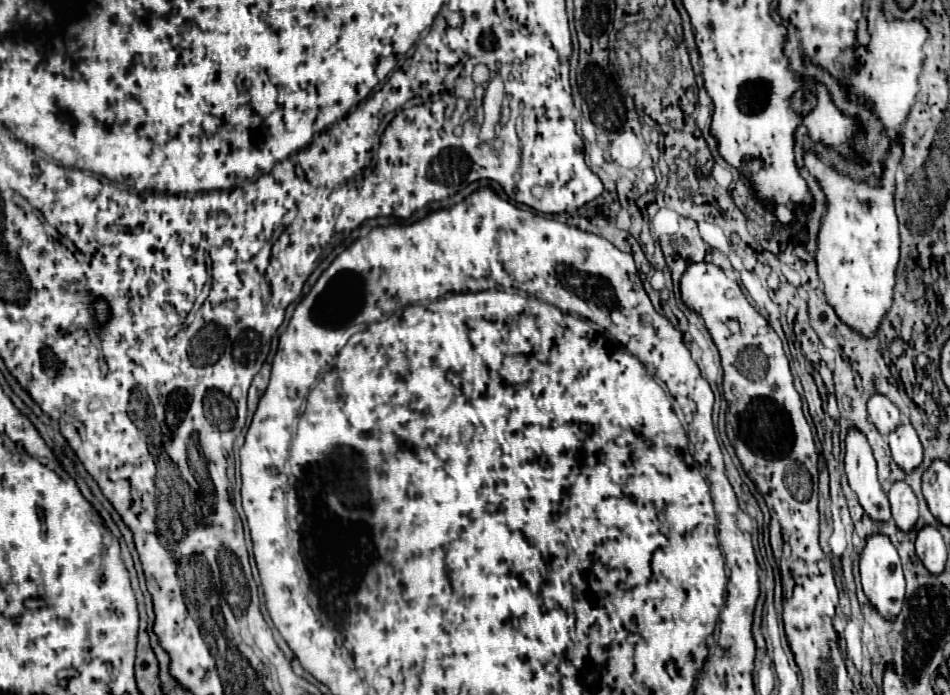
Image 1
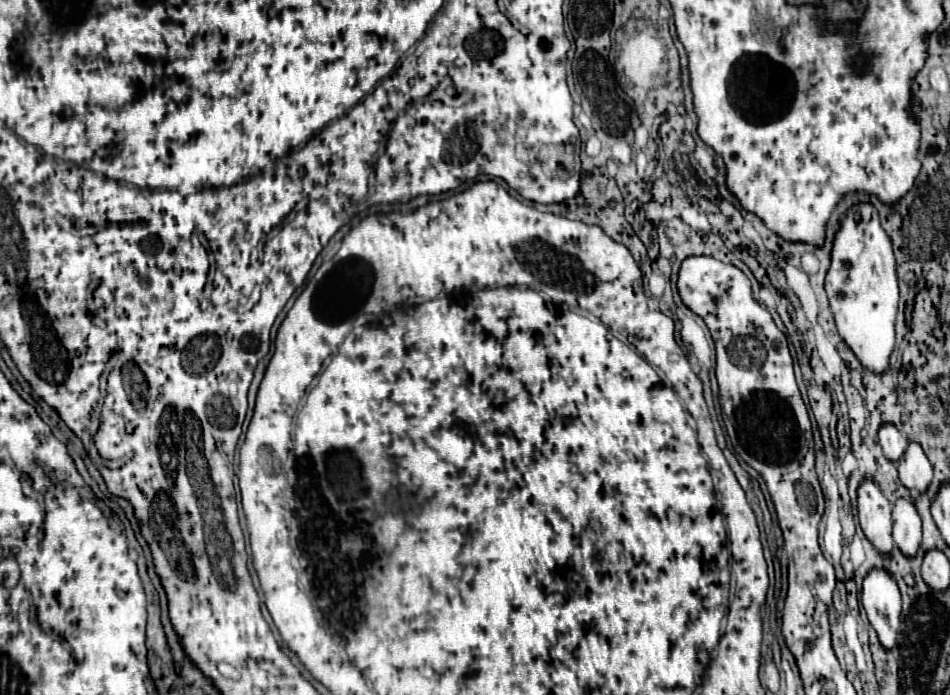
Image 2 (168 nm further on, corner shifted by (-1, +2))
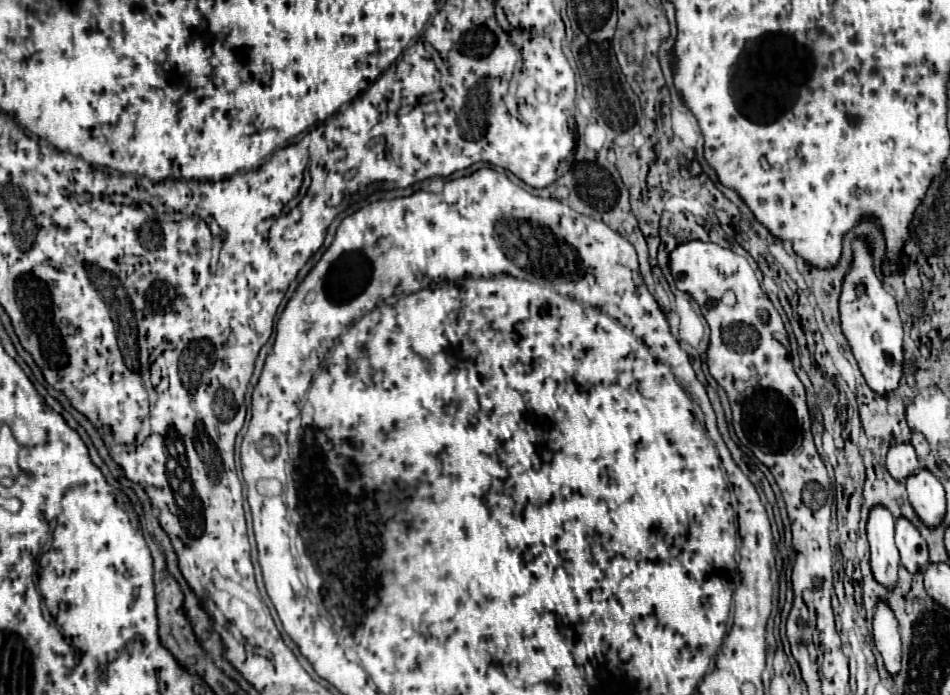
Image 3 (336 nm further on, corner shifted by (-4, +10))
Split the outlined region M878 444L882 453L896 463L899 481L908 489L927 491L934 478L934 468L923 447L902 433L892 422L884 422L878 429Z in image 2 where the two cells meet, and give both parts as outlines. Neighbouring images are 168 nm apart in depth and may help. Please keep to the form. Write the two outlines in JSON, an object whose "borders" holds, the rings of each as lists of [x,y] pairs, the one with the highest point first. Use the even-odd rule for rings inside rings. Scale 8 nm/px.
{"borders":[[[[884,422],[878,429],[878,444],[882,448],[882,453],[892,461],[897,461],[905,451],[909,436],[902,433],[898,426],[892,422]]],[[[910,439],[903,455],[895,463],[899,481],[906,488],[916,488],[920,493],[928,490],[934,478],[934,468],[927,459],[921,444]]]]}

